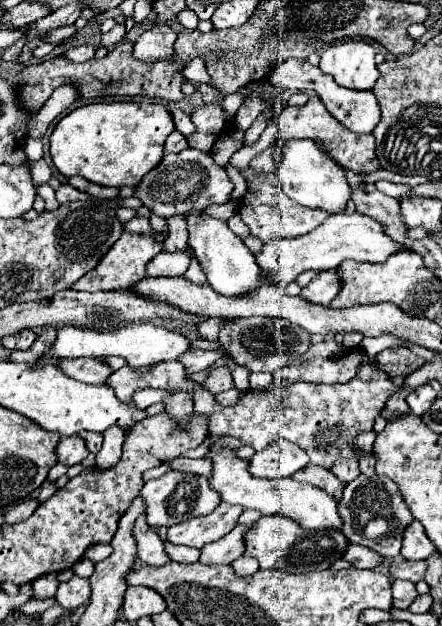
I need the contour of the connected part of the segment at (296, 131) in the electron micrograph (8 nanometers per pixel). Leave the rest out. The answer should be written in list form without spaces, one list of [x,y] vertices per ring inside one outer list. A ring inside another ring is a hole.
[[[309,97],[309,101],[303,107],[287,107],[277,117],[277,139],[313,139],[315,143],[321,143],[327,153],[345,169],[351,169],[355,173],[373,173],[381,169],[377,155],[375,155],[375,137],[373,135],[361,135],[347,129],[343,123],[339,123],[323,105],[319,97]]]

